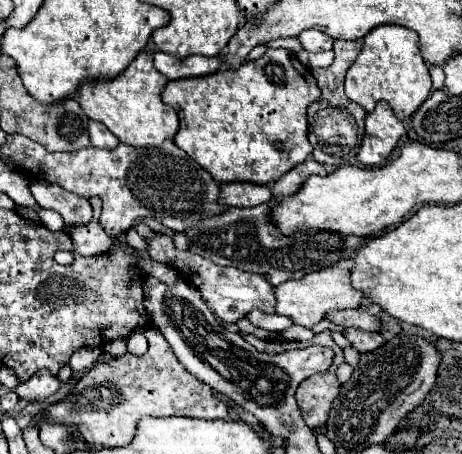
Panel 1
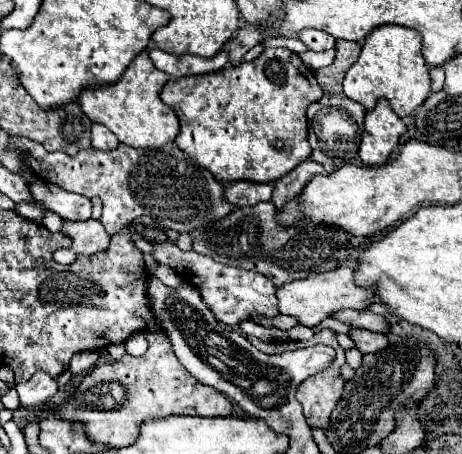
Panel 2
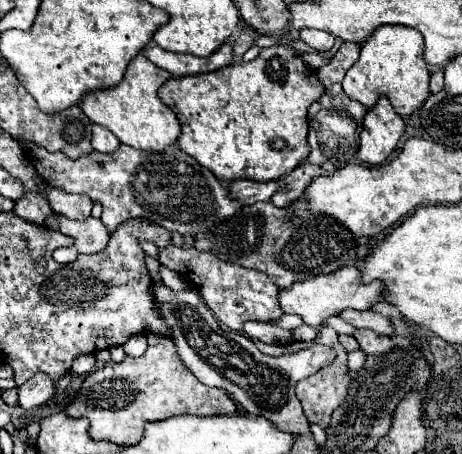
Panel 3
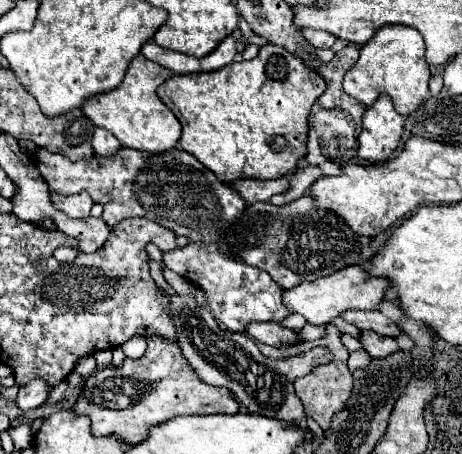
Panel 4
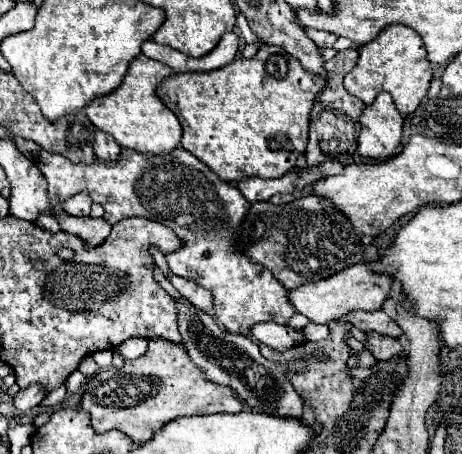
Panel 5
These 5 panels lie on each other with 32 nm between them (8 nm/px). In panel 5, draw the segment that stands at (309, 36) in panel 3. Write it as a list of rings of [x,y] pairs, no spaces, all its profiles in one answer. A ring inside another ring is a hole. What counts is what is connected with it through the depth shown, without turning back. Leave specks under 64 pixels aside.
[[[306,28],[304,30],[308,34],[310,40],[314,40],[314,44],[318,48],[330,48],[334,42],[336,42],[336,34],[330,34],[330,32],[320,32],[320,30],[312,30],[312,28]]]

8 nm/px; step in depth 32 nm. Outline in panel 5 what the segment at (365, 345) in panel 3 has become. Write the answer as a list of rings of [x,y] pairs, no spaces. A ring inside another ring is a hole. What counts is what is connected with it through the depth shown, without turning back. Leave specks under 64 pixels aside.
[[[366,332],[366,350],[372,352],[372,356],[376,360],[388,360],[392,356],[402,354],[402,346],[396,338],[388,338],[376,332]]]

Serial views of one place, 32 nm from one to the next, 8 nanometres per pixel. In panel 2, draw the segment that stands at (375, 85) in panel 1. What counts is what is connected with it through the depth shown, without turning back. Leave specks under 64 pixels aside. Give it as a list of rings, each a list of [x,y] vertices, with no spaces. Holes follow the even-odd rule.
[[[392,24],[374,28],[366,36],[358,60],[346,72],[344,94],[366,110],[372,110],[380,98],[386,98],[400,118],[410,116],[430,94],[430,74],[422,58],[420,34],[412,28]]]

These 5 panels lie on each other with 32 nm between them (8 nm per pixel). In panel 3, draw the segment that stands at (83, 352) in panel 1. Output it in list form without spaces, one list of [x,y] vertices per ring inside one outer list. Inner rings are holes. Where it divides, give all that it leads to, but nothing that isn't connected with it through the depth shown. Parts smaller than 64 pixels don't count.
[[[78,356],[76,360],[74,360],[74,364],[72,364],[72,368],[70,368],[70,372],[72,374],[84,374],[84,372],[90,372],[90,370],[94,370],[94,364],[92,364],[92,360],[94,360],[94,356]]]

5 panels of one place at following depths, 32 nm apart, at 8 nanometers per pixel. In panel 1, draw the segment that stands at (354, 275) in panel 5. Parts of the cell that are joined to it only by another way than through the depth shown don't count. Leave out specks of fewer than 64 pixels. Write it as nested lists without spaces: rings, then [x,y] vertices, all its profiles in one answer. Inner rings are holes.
[[[326,268],[320,272],[310,272],[308,276],[300,280],[286,280],[280,286],[274,286],[276,296],[276,314],[288,316],[294,324],[312,328],[318,324],[326,312],[330,310],[344,310],[344,308],[358,308],[364,300],[364,296],[352,288],[350,284],[350,272],[346,268]]]

